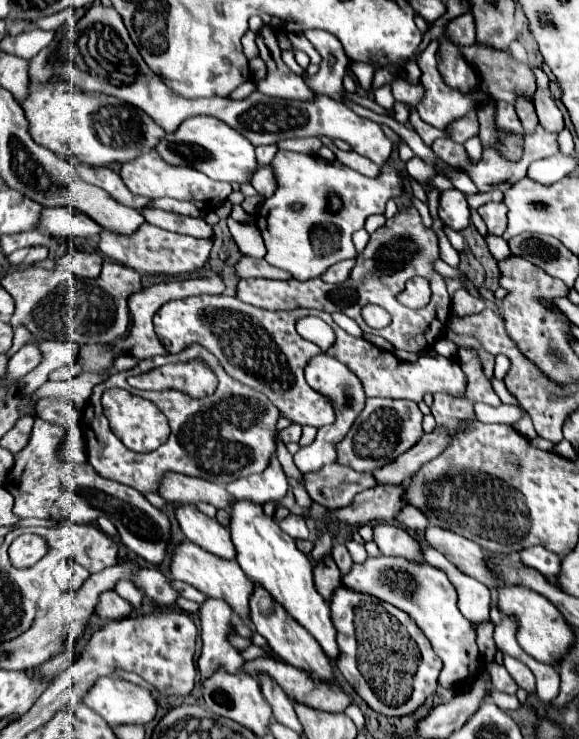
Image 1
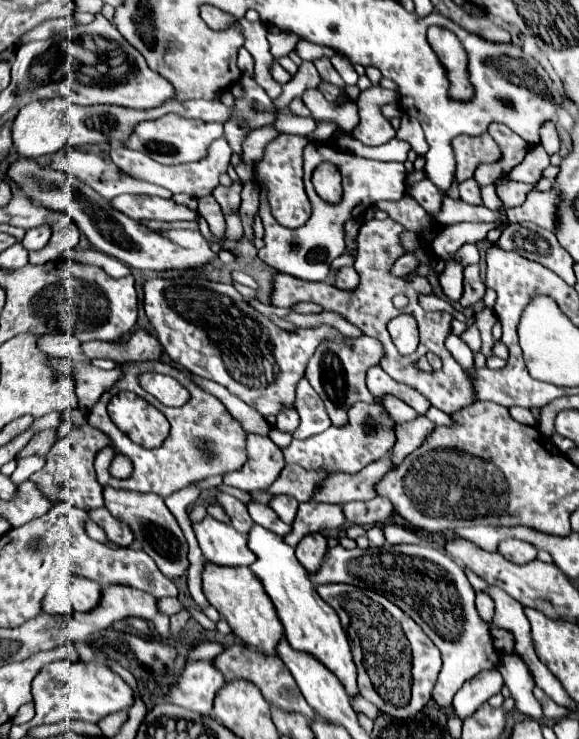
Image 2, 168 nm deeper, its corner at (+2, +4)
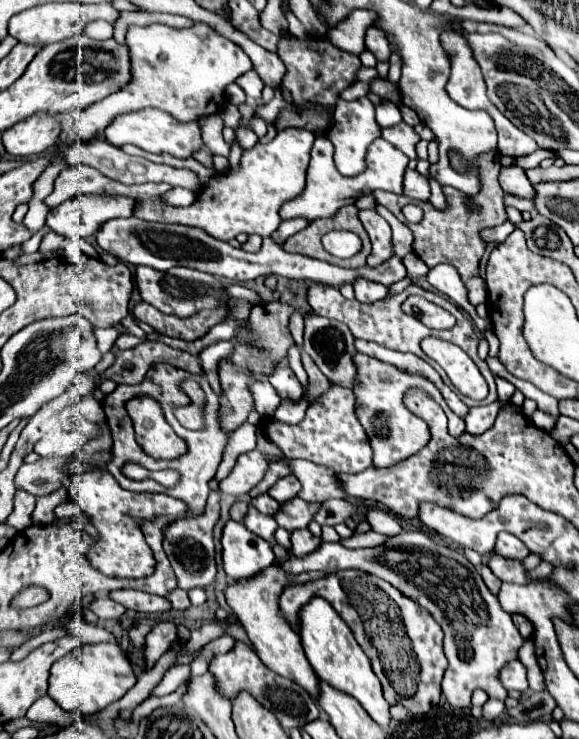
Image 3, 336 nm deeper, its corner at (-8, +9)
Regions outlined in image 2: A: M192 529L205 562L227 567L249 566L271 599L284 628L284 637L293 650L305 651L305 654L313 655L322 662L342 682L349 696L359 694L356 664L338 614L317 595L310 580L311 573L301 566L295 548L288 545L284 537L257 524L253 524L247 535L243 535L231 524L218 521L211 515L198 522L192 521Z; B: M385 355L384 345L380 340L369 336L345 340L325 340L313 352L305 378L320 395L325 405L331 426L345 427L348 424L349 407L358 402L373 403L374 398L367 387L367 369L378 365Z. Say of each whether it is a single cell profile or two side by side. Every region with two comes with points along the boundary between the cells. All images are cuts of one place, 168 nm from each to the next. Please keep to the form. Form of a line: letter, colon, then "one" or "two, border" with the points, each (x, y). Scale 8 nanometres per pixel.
A: two, border (247, 535), (246, 545), (254, 556), (254, 561), (250, 566)
B: one

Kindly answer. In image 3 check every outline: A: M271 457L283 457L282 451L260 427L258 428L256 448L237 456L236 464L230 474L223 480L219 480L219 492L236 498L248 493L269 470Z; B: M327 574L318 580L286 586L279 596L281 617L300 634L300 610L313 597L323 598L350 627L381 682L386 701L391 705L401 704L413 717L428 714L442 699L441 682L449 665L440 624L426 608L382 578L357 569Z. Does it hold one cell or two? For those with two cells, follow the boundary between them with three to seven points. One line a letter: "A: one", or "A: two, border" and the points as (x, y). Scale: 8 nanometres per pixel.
A: one
B: one

